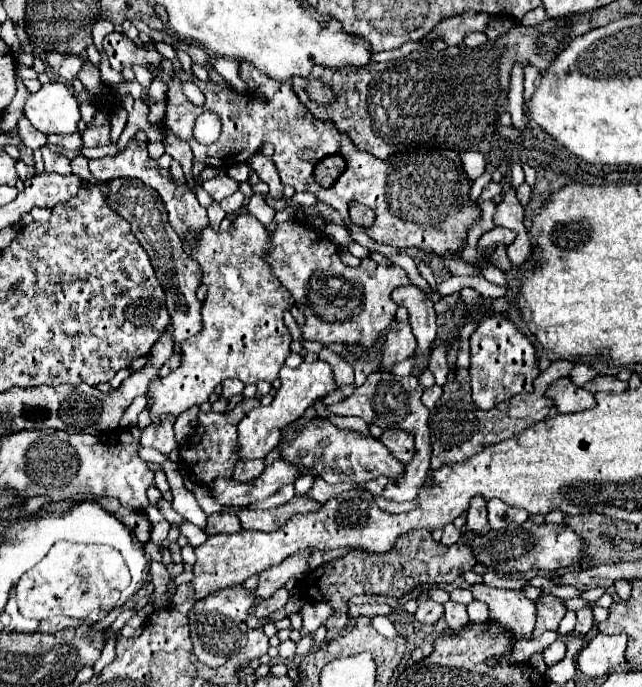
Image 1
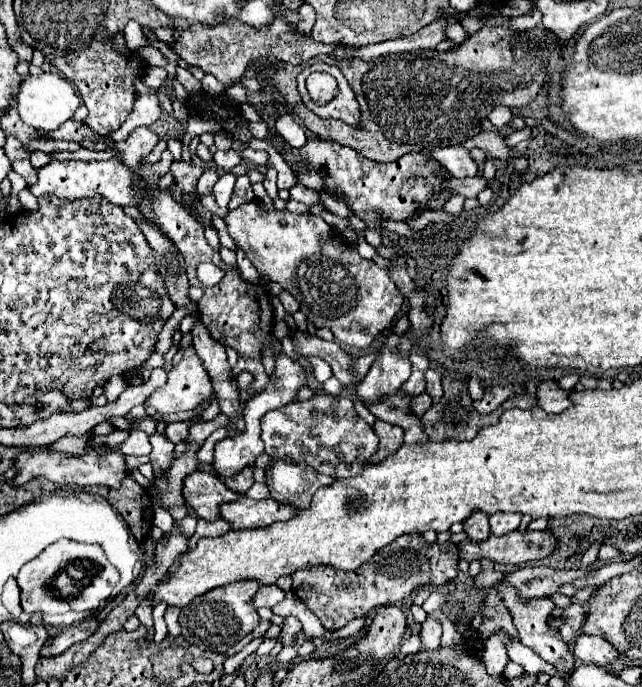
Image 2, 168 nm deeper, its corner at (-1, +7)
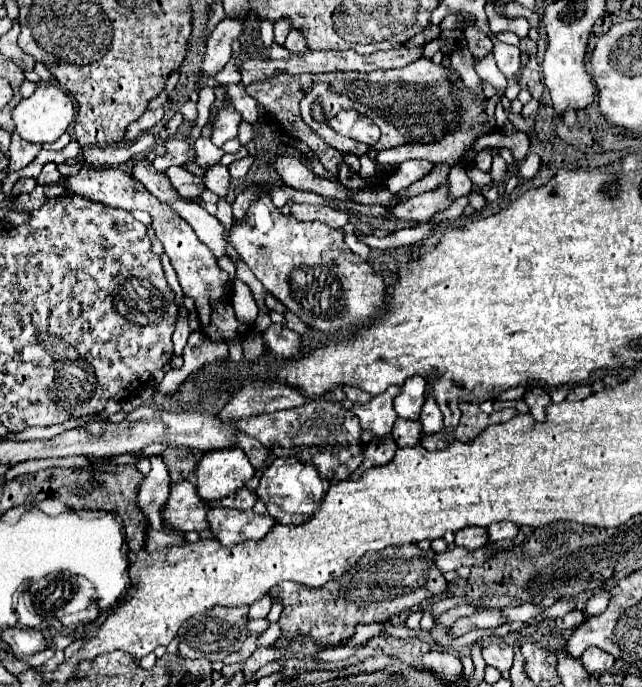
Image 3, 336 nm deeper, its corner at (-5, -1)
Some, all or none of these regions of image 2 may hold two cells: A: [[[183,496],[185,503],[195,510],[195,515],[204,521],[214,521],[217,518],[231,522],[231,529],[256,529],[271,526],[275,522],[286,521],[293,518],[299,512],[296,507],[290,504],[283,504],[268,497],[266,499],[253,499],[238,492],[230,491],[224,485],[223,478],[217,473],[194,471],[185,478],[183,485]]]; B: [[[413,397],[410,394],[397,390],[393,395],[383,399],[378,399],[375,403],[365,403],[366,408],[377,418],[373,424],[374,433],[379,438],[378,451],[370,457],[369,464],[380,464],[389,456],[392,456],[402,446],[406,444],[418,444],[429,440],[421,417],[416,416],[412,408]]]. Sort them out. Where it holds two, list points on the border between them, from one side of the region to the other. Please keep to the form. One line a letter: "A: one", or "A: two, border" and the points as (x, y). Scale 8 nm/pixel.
A: two, border (243, 496), (234, 501), (226, 501), (218, 509), (221, 517)
B: two, border (377, 419), (398, 425), (404, 431), (405, 442)

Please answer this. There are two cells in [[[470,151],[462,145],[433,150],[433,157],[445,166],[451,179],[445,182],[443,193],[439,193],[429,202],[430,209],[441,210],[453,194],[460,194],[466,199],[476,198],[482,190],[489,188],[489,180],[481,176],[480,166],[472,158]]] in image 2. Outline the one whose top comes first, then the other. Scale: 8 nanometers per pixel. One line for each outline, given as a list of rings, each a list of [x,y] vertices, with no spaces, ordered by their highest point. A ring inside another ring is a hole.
[[[457,145],[434,149],[432,155],[445,166],[451,177],[464,179],[479,175],[481,172],[470,151],[465,146]]]
[[[481,174],[464,179],[451,177],[451,179],[445,182],[443,193],[433,197],[428,207],[434,211],[441,210],[442,206],[453,194],[460,194],[466,199],[476,198],[482,190],[489,188],[488,184],[489,180],[481,176]]]

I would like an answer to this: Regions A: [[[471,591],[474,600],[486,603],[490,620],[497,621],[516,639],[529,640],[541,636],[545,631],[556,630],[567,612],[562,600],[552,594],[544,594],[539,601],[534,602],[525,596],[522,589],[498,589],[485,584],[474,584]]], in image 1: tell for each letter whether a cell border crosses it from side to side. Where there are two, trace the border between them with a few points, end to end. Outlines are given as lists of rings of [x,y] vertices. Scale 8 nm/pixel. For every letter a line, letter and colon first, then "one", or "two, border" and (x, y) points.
A: two, border (536, 602), (535, 620), (532, 637)

